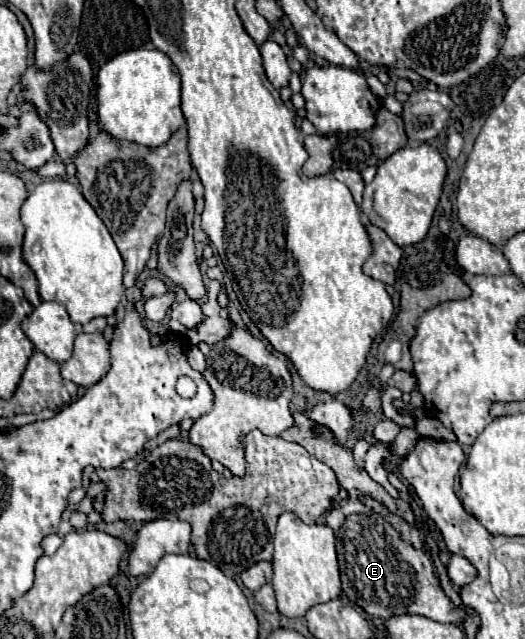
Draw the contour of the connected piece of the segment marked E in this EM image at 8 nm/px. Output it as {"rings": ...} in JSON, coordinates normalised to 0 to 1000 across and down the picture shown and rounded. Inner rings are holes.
{"rings":[[[661,784],[653,793],[630,797],[623,803],[623,822],[638,831],[642,837],[642,875],[646,875],[646,894],[650,894],[650,912],[653,912],[653,928],[684,947],[695,959],[737,969],[745,962],[810,962],[825,972],[836,975],[870,975],[882,969],[882,959],[870,956],[859,941],[848,934],[836,906],[829,900],[829,887],[821,872],[810,862],[794,862],[783,853],[768,850],[760,834],[730,815],[726,806],[695,793],[688,784]]]}

